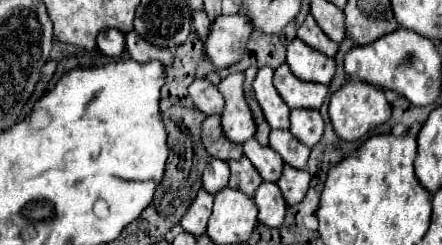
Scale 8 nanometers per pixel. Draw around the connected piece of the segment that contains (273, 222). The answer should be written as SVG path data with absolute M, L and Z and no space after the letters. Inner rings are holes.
M262 183L256 189L254 203L258 207L258 223L266 227L280 227L286 213L284 197L276 183Z

